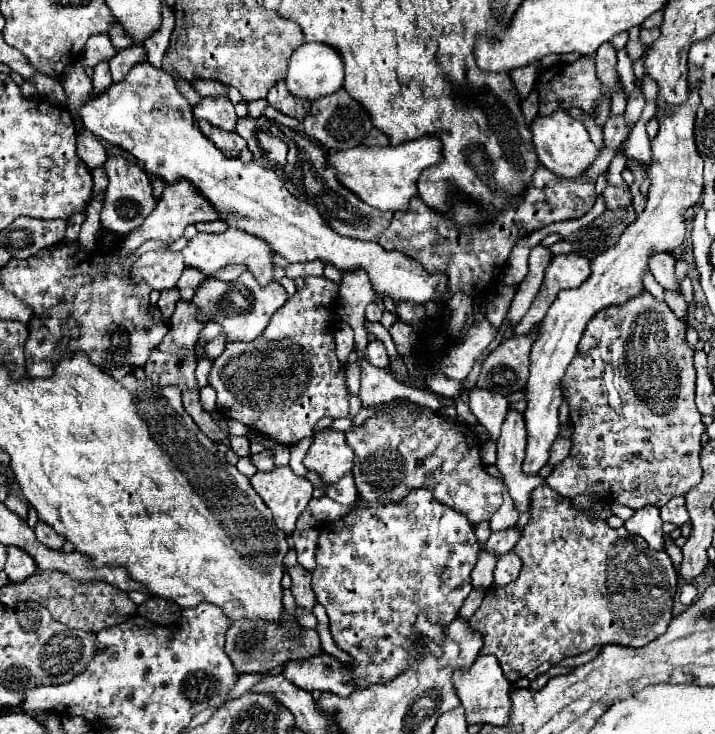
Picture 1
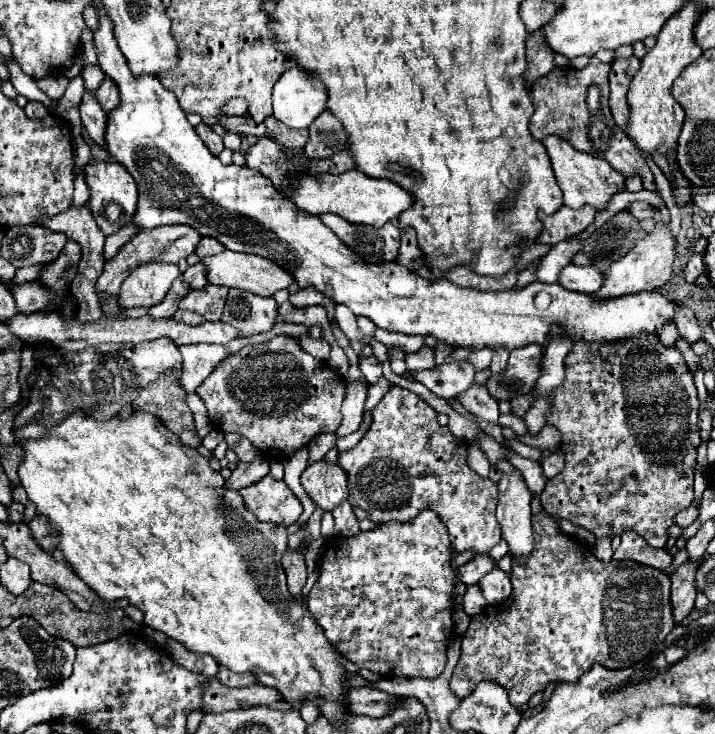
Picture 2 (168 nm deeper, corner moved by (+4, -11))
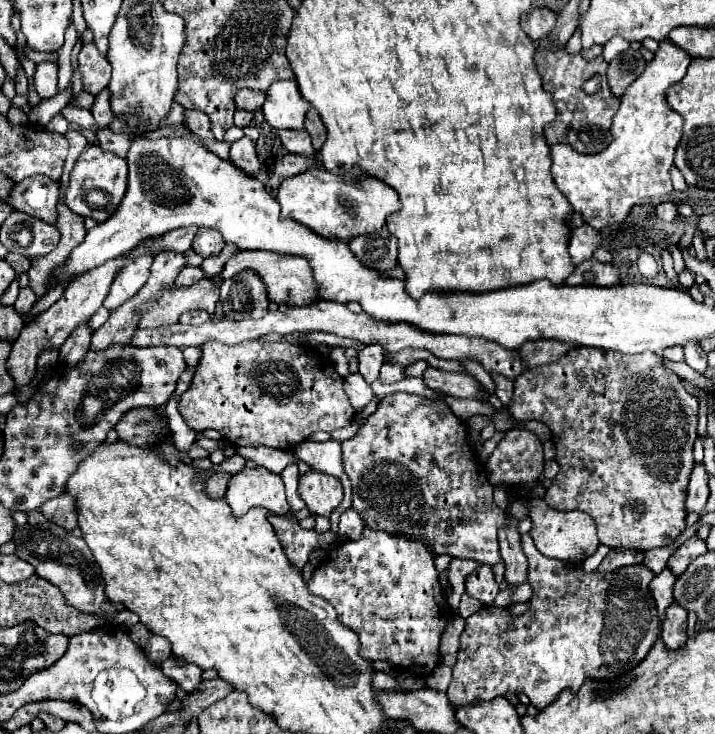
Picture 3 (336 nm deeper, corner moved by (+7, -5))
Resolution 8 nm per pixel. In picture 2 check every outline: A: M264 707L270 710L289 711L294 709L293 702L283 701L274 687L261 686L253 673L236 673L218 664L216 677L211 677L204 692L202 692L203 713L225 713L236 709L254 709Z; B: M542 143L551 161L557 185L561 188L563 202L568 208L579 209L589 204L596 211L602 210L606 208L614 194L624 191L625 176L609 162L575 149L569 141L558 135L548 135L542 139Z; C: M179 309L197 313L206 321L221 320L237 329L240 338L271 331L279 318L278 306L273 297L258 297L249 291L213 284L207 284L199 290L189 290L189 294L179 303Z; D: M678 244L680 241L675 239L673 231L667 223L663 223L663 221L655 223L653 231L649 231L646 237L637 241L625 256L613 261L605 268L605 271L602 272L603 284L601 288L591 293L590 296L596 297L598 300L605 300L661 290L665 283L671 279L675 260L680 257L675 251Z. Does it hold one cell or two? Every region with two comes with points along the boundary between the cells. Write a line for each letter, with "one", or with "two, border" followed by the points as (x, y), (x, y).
A: two, border (215, 678), (230, 687), (243, 687), (257, 683)
B: one
C: two, border (229, 288), (222, 308), (221, 319)
D: one

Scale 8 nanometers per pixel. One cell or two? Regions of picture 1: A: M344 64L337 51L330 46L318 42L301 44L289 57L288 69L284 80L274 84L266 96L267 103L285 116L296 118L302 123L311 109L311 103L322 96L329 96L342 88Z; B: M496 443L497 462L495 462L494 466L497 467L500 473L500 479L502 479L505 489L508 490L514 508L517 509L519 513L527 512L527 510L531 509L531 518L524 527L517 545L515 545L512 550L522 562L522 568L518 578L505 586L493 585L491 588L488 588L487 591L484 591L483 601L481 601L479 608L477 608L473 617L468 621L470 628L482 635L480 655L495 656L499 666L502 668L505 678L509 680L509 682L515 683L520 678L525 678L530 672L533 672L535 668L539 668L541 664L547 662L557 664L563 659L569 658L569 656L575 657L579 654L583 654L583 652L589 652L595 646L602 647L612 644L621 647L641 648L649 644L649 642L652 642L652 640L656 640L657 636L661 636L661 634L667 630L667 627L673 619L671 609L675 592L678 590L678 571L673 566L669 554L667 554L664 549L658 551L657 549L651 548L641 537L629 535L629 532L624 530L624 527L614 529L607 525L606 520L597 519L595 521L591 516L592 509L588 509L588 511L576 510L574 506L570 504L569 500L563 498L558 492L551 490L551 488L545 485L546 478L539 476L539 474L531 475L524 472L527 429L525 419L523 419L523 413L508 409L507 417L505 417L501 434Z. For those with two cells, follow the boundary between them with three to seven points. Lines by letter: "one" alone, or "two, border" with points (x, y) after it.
A: two, border (284, 80), (286, 90), (291, 95), (310, 103)
B: two, border (544, 485), (539, 485), (531, 493), (530, 508)

